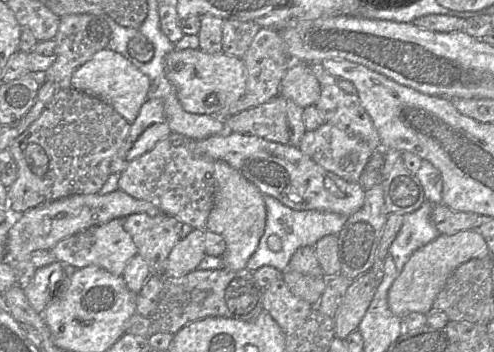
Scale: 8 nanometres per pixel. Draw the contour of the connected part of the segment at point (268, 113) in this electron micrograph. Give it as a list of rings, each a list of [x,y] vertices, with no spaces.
[[[279,96],[224,120],[229,131],[289,144],[285,100]]]

